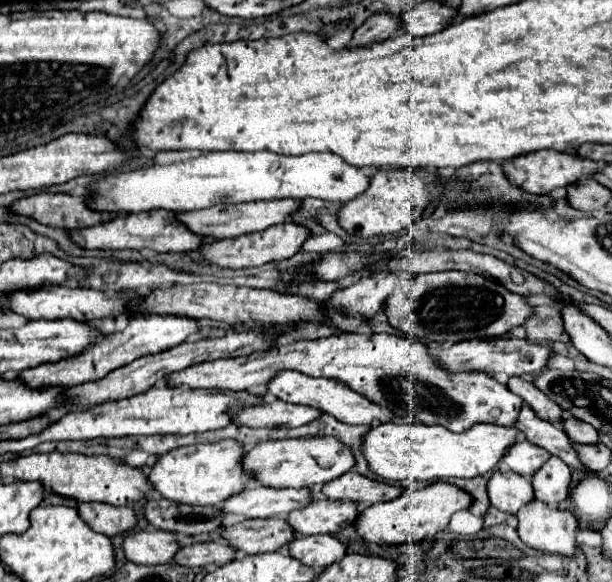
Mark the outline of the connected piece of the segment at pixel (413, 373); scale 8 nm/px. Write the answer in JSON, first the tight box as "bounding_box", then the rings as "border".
{"bounding_box":[167,333,521,433],"border":[[[341,333],[333,335],[327,339],[317,339],[317,341],[295,341],[291,345],[275,345],[269,351],[253,353],[249,357],[235,357],[235,359],[217,359],[209,363],[197,363],[193,367],[187,367],[183,371],[175,371],[167,375],[167,385],[169,387],[191,387],[191,389],[231,389],[231,391],[245,391],[249,387],[265,385],[277,371],[281,369],[295,369],[311,377],[327,377],[345,383],[359,395],[367,397],[369,401],[387,407],[395,417],[401,421],[417,421],[423,425],[443,425],[455,433],[461,433],[475,423],[493,423],[501,427],[509,427],[517,421],[519,409],[521,409],[521,397],[511,393],[507,385],[499,383],[497,379],[485,375],[485,373],[449,373],[445,371],[439,361],[431,355],[429,347],[423,345],[421,341],[407,339],[407,337],[395,337],[387,333],[373,333],[373,335],[363,335],[363,333]]]}

